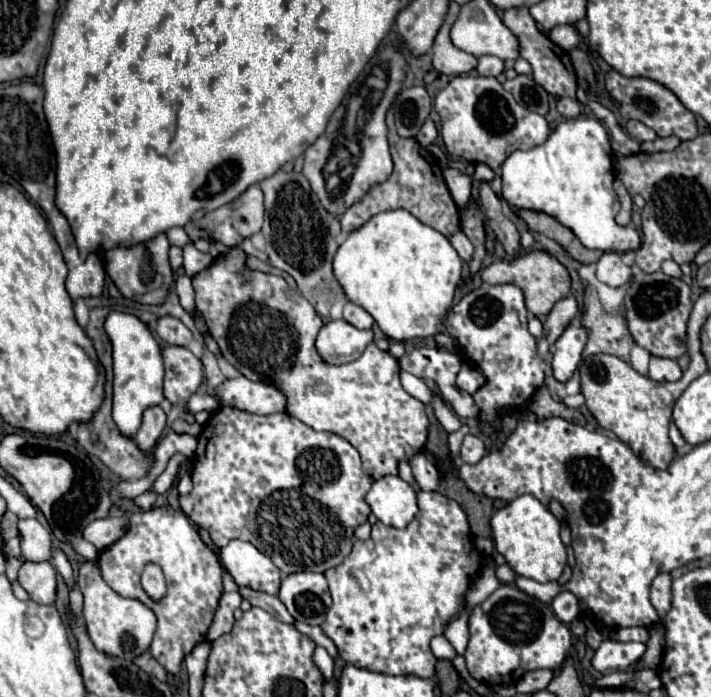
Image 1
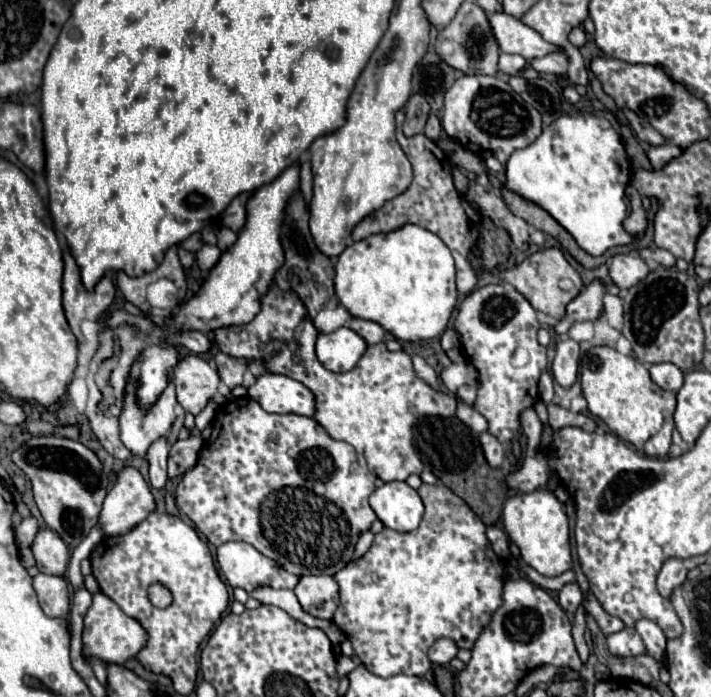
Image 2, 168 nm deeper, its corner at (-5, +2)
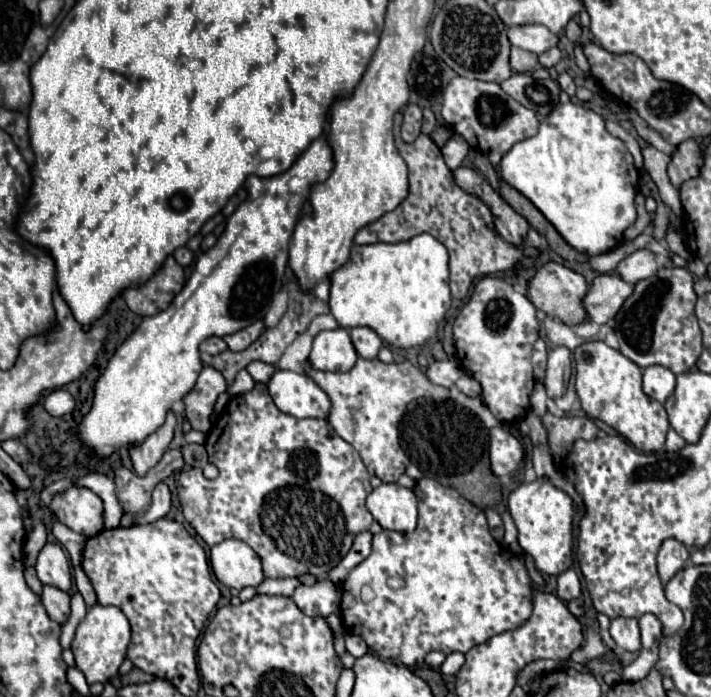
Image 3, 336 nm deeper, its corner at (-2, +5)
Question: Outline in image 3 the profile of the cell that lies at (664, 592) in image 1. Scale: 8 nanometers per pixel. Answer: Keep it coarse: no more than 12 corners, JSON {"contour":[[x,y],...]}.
{"contour":[[665,540],[657,570],[667,584],[687,562],[689,550],[679,540]]}

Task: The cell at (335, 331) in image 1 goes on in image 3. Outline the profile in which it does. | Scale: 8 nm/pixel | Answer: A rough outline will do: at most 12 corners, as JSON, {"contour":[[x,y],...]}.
{"contour":[[345,328],[319,332],[309,362],[347,372],[357,350]]}

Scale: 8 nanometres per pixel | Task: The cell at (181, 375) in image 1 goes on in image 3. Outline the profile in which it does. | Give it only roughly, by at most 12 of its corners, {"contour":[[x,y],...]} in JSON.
{"contour":[[203,366],[183,398],[193,430],[209,432],[223,374]]}

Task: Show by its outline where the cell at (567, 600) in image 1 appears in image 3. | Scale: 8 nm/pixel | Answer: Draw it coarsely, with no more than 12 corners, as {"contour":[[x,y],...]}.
{"contour":[[575,570],[561,572],[557,596],[563,602],[581,594]]}

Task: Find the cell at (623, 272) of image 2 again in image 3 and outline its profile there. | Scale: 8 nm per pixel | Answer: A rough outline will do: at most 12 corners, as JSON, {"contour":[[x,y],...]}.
{"contour":[[637,250],[617,266],[627,284],[649,278],[657,270],[649,250]]}

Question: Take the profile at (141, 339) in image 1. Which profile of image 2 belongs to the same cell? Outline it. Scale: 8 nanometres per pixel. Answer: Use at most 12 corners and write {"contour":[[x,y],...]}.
{"contour":[[172,383],[146,411],[126,393],[120,437],[132,455],[170,433],[178,401]]}

